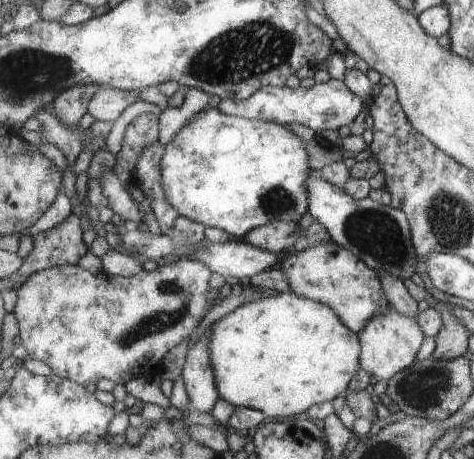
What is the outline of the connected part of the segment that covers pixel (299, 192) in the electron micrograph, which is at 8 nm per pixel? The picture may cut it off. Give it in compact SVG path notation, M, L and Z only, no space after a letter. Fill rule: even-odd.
M217 107L197 116L186 124L166 144L162 158L163 186L169 204L181 216L227 231L233 237L245 236L274 221L299 222L309 212L307 180L313 174L307 146L301 136L288 125L260 120L249 120L237 115L223 114Z

